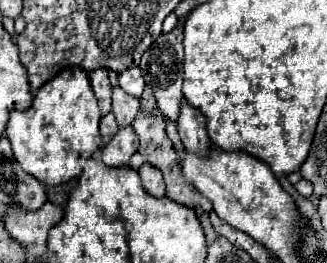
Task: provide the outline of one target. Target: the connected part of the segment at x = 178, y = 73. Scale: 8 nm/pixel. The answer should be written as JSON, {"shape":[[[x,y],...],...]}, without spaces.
{"shape":[[[176,27],[168,35],[160,35],[156,43],[142,55],[140,69],[144,75],[146,85],[152,87],[154,97],[158,101],[158,109],[172,121],[176,123],[180,115],[180,103],[182,103],[183,93],[182,85],[184,81],[184,48],[183,48],[183,28]]]}

